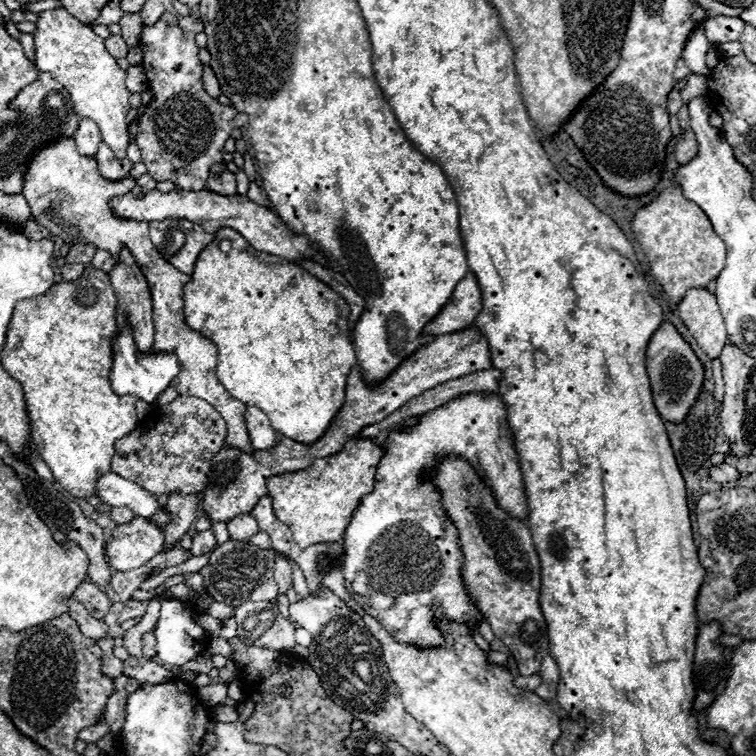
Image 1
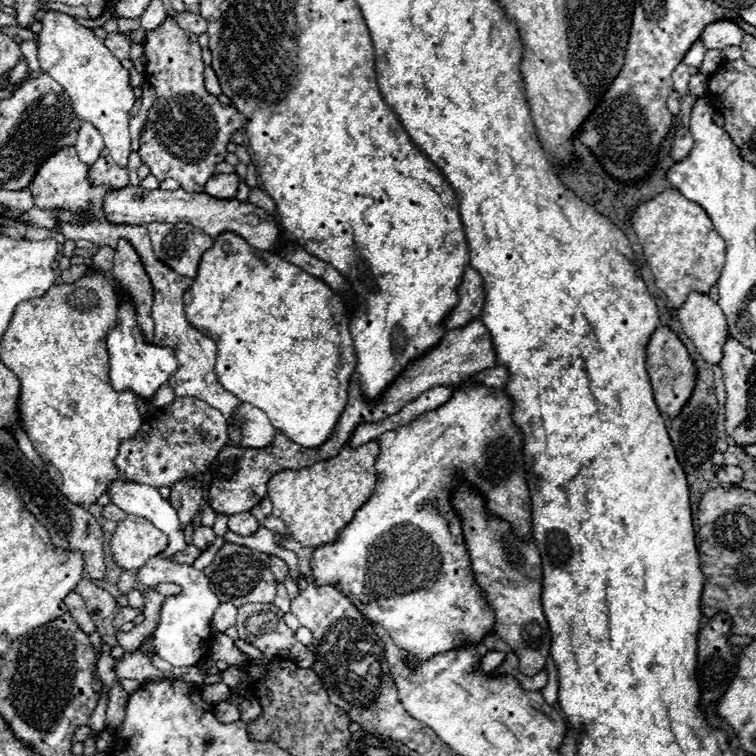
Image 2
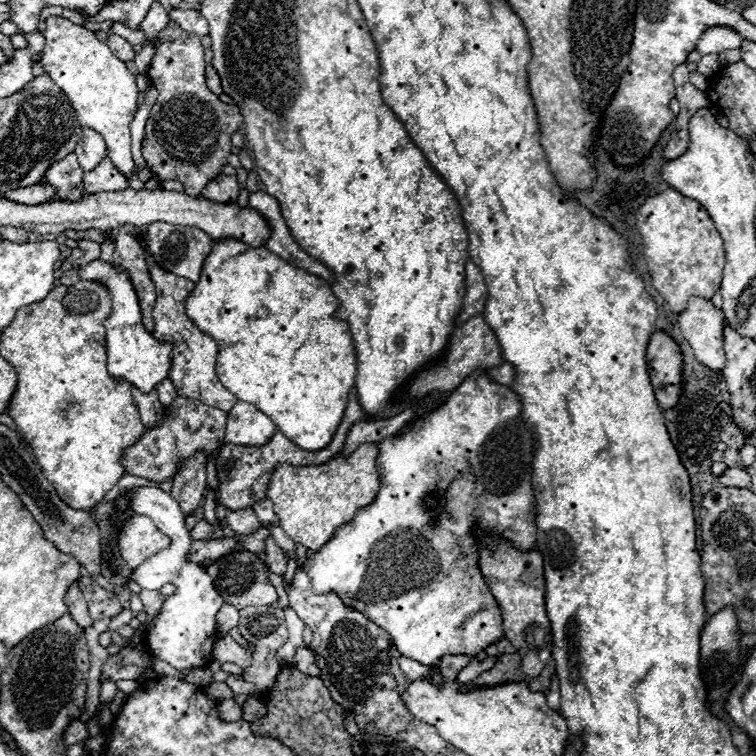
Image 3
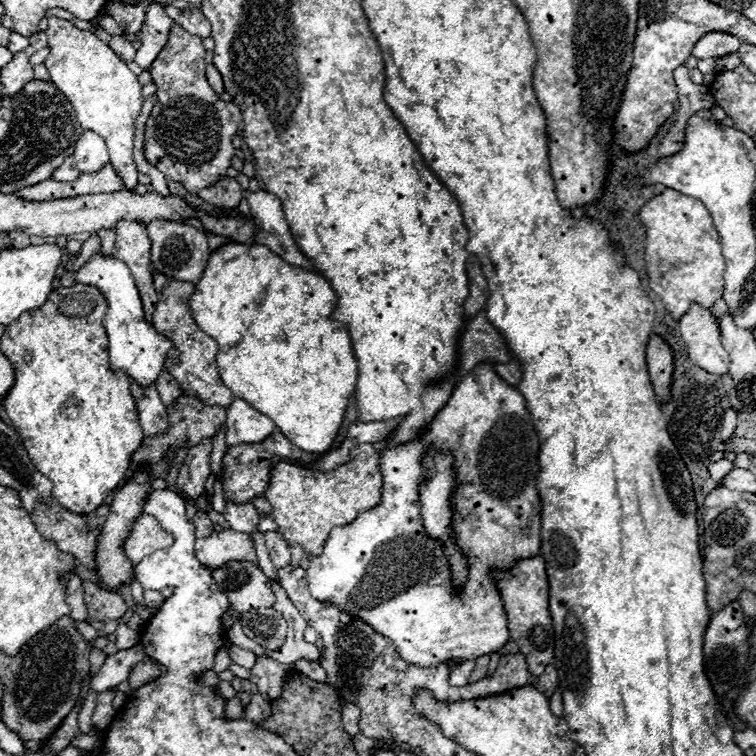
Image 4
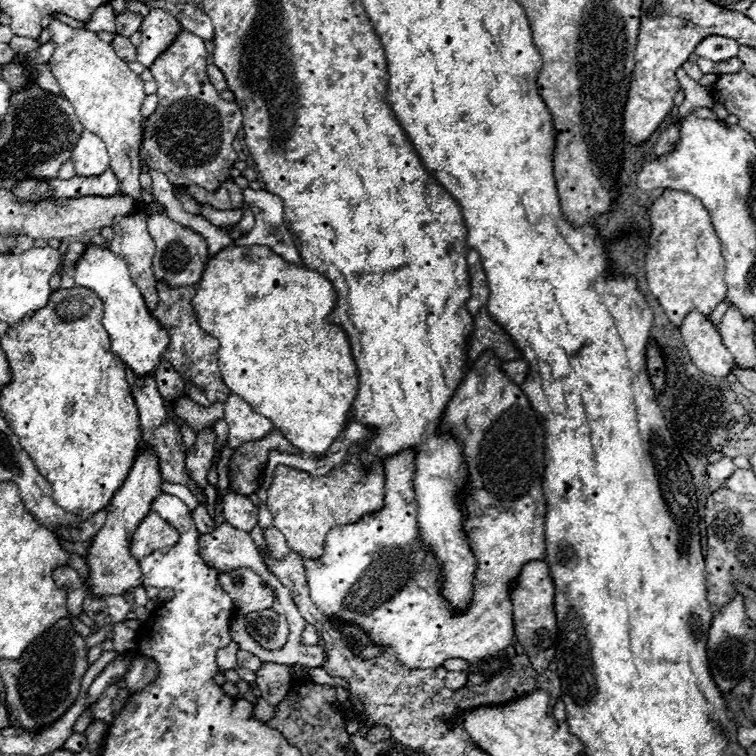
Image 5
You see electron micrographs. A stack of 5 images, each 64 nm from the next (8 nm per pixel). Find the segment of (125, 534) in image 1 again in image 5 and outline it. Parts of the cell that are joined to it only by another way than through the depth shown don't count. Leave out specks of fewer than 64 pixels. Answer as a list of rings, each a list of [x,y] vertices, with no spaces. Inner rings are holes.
[[[150,512],[138,526],[138,530],[132,536],[130,542],[130,554],[134,558],[144,558],[146,554],[152,554],[154,550],[166,548],[176,544],[180,538],[178,530],[172,528],[164,518],[160,518],[156,512]]]

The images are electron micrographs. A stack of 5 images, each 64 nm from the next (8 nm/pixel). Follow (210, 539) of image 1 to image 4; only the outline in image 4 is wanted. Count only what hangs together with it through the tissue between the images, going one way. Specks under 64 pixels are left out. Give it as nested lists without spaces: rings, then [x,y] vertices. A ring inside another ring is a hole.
[[[196,512],[194,528],[196,528],[196,538],[206,538],[206,536],[210,536],[214,532],[214,524],[208,518],[206,512]]]

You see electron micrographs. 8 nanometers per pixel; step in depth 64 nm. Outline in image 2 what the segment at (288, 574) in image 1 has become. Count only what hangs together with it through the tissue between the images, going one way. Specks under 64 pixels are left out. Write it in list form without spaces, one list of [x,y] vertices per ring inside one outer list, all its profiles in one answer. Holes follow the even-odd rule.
[[[270,554],[270,570],[272,570],[274,578],[282,582],[282,580],[286,578],[286,574],[288,574],[288,564],[286,564],[282,558],[278,558],[278,556],[272,556],[272,554]]]

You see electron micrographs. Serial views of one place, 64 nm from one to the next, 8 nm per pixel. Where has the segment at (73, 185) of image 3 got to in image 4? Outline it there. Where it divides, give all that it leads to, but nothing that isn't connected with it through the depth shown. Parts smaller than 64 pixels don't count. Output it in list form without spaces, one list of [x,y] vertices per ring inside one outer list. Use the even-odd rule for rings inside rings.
[[[66,158],[66,162],[60,166],[60,170],[56,170],[56,174],[52,178],[60,180],[60,182],[72,182],[72,180],[76,180],[76,176],[80,176],[80,172],[76,170],[74,158]]]

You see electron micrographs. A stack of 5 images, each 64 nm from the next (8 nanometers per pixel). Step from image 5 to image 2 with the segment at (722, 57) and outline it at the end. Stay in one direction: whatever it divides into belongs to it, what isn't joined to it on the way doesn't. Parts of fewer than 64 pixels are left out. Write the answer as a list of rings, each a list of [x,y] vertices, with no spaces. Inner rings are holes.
[[[712,22],[700,36],[706,50],[722,50],[726,46],[740,46],[744,32],[734,22]]]

